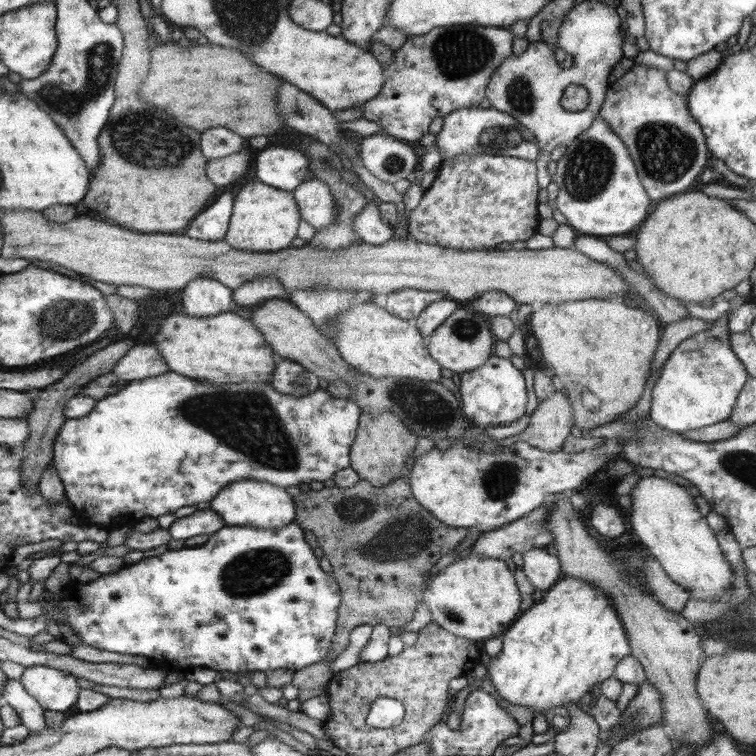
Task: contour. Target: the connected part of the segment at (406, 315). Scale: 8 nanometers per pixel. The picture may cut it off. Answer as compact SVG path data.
M408 288L388 294L385 309L404 320L415 319L428 305L444 298L443 292Z

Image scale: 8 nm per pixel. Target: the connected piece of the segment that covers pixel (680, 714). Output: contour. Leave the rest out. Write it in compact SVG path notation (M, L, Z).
M558 493L547 499L553 501L553 509L547 514L545 527L552 533L552 544L558 552L561 574L591 582L607 594L623 628L626 628L631 655L640 661L647 680L661 692L664 712L662 722L668 723L674 729L674 741L689 751L693 751L694 747L707 745L712 738L712 726L706 718L708 712L702 706L695 687L698 670L708 658L703 651L702 637L696 634L694 625L681 614L674 614L664 608L650 590L647 591L648 588L630 586L618 574L617 564L612 562L610 552L586 532L580 514L570 504L568 494Z

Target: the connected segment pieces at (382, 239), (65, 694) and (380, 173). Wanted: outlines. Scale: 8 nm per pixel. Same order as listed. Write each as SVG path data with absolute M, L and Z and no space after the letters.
M380 200L368 201L366 208L351 220L351 229L366 244L380 246L393 237L393 227L384 224L378 205Z
M47 666L25 668L20 681L46 710L64 712L72 708L78 700L80 686L76 678L55 668Z
M384 131L360 138L358 158L374 176L390 184L406 178L418 164L413 146L392 138Z

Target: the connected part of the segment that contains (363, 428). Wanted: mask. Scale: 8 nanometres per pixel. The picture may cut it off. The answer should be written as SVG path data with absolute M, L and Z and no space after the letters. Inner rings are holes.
M386 411L378 417L368 417L368 415L362 414L357 439L351 448L352 468L361 480L368 481L376 488L394 483L396 478L409 474L406 460L408 460L412 448L416 446L416 442L418 442L416 435L394 413Z

